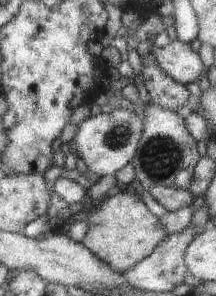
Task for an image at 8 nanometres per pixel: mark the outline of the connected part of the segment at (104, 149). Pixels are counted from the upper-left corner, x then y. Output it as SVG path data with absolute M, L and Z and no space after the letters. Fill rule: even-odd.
M134 105L136 111L129 109L112 110L110 114L99 111L94 113L77 127L72 147L78 152L88 167L88 171L98 176L116 175L136 155L138 142L142 137L144 106Z

